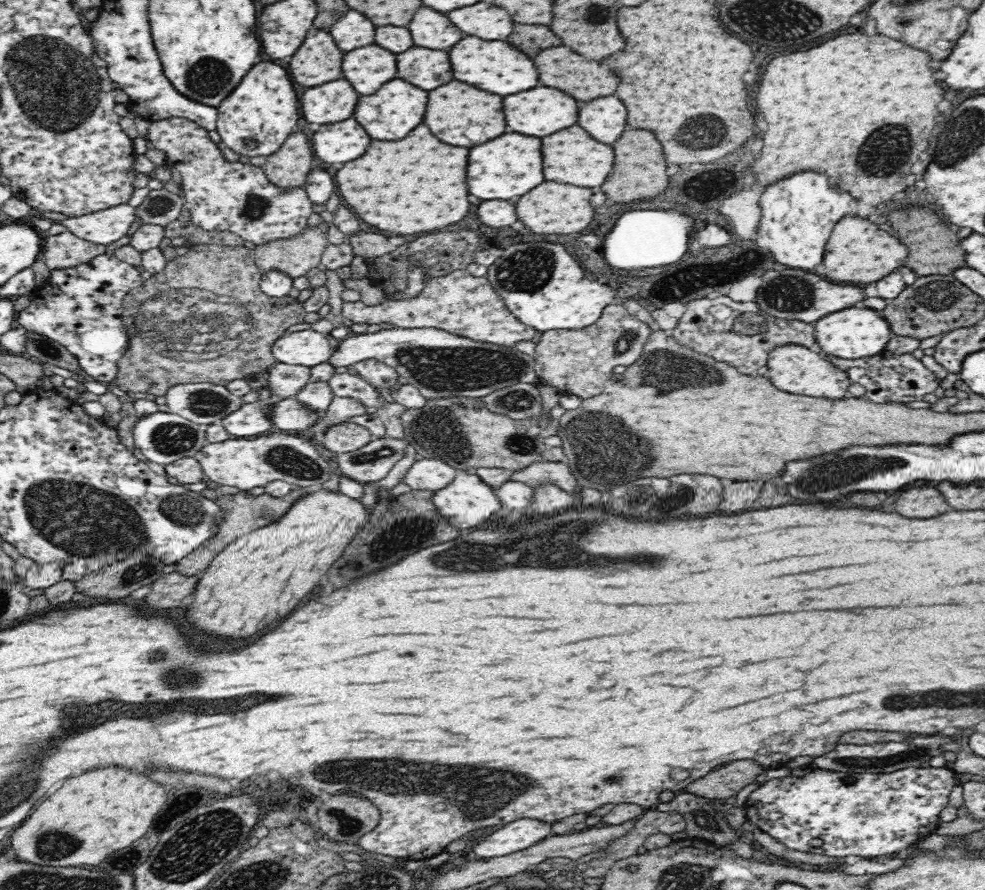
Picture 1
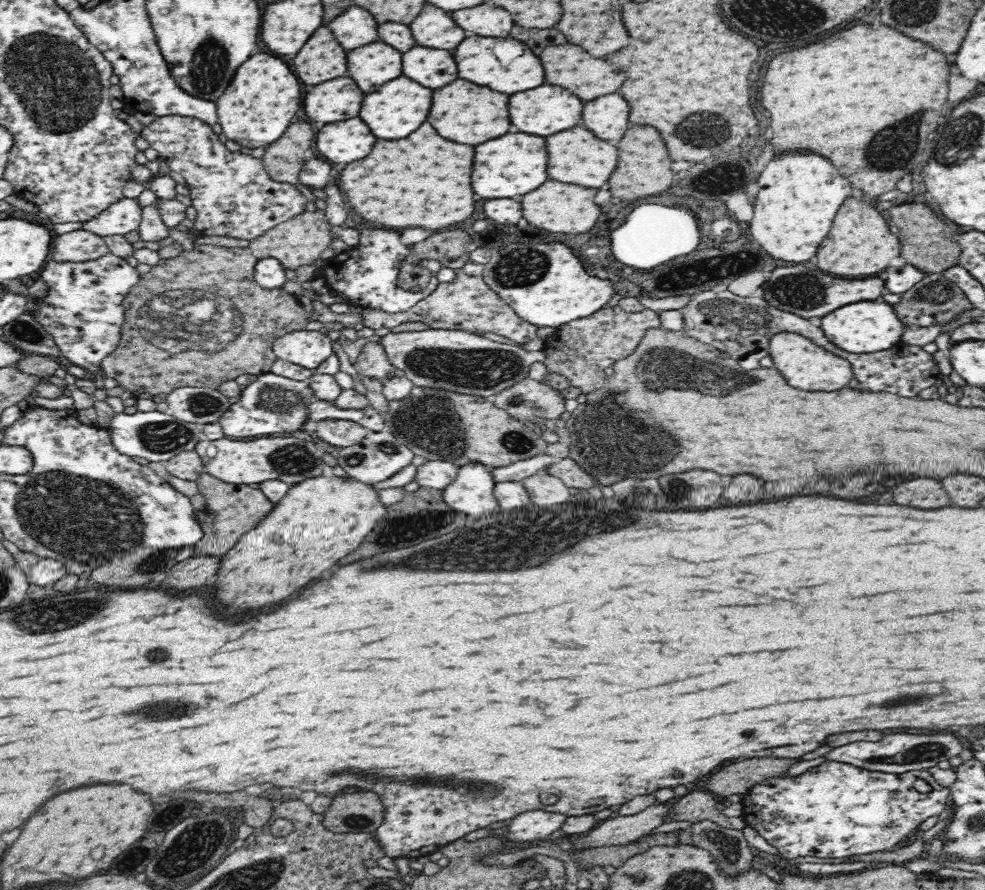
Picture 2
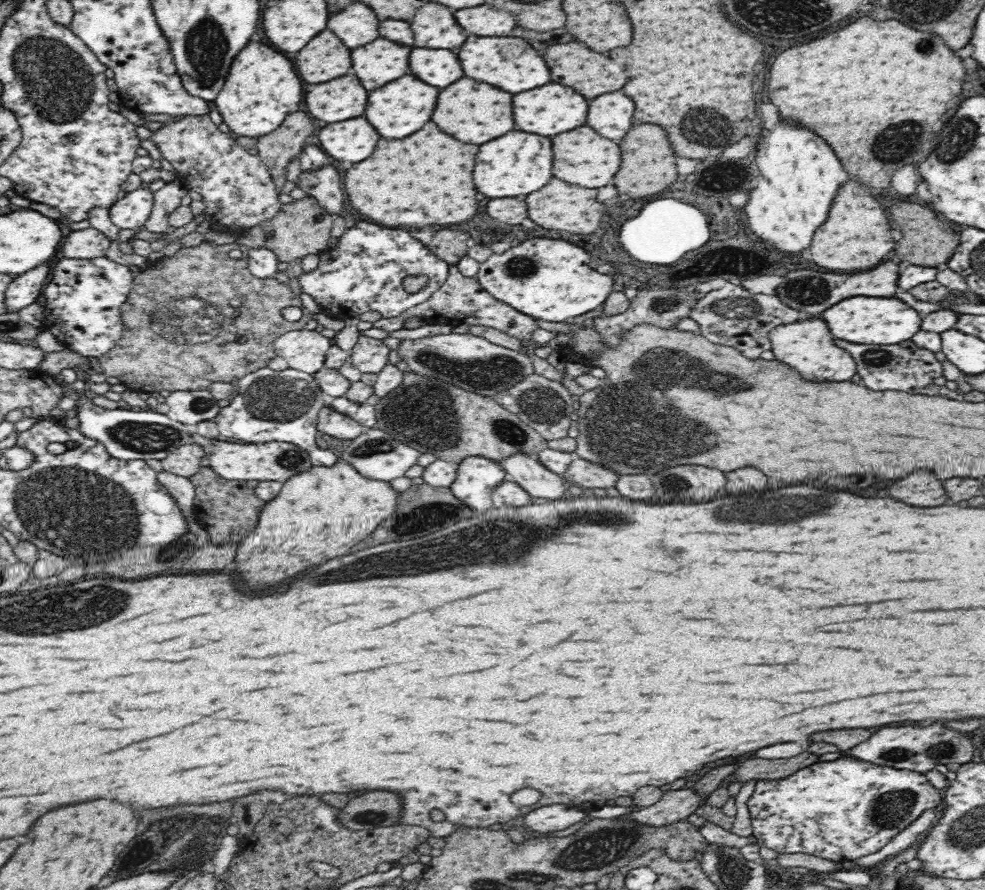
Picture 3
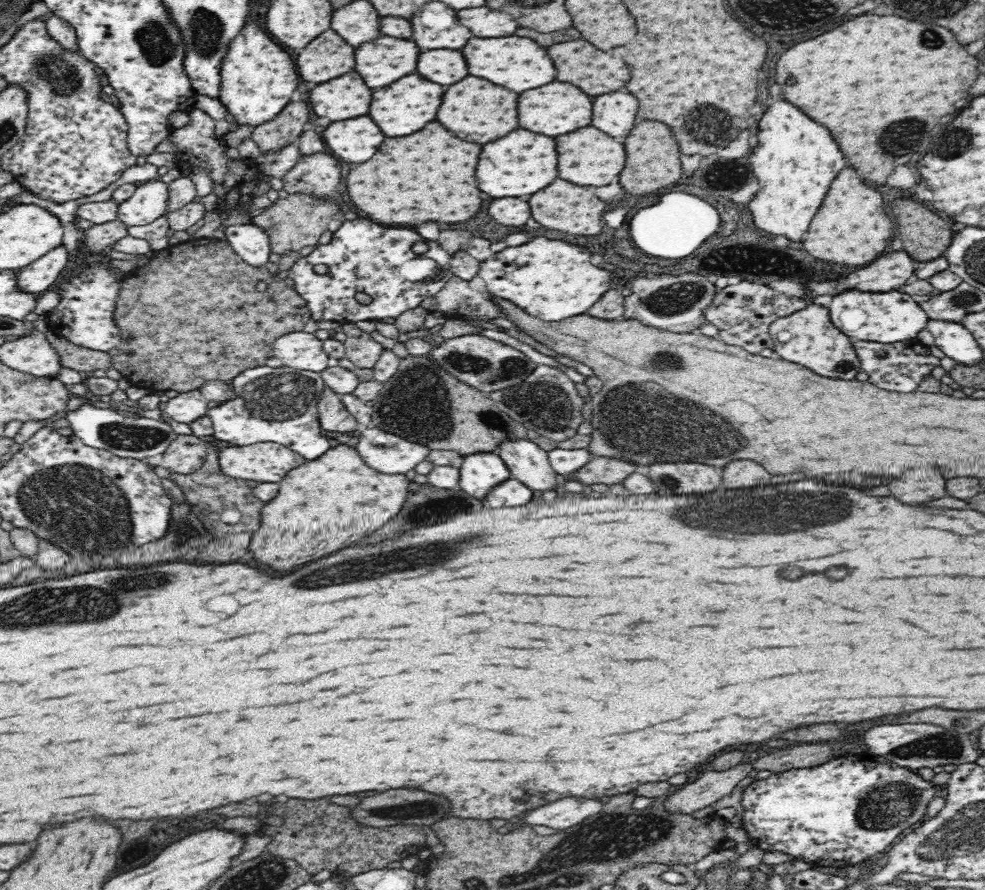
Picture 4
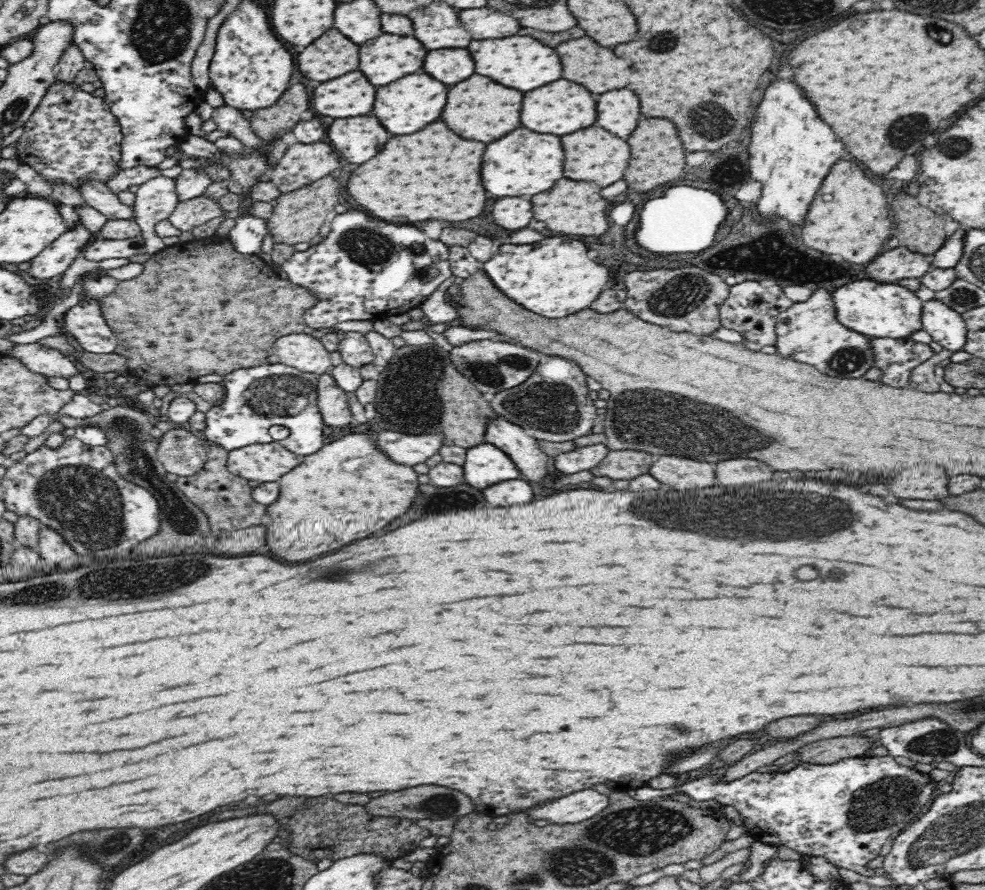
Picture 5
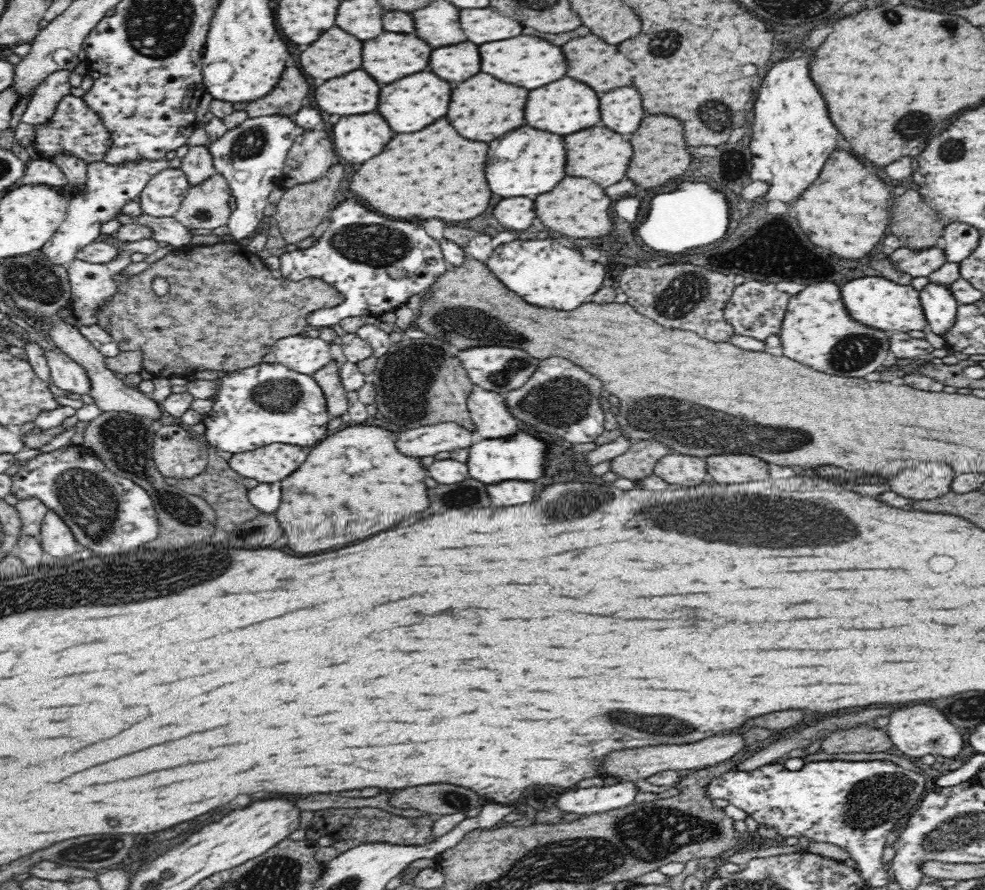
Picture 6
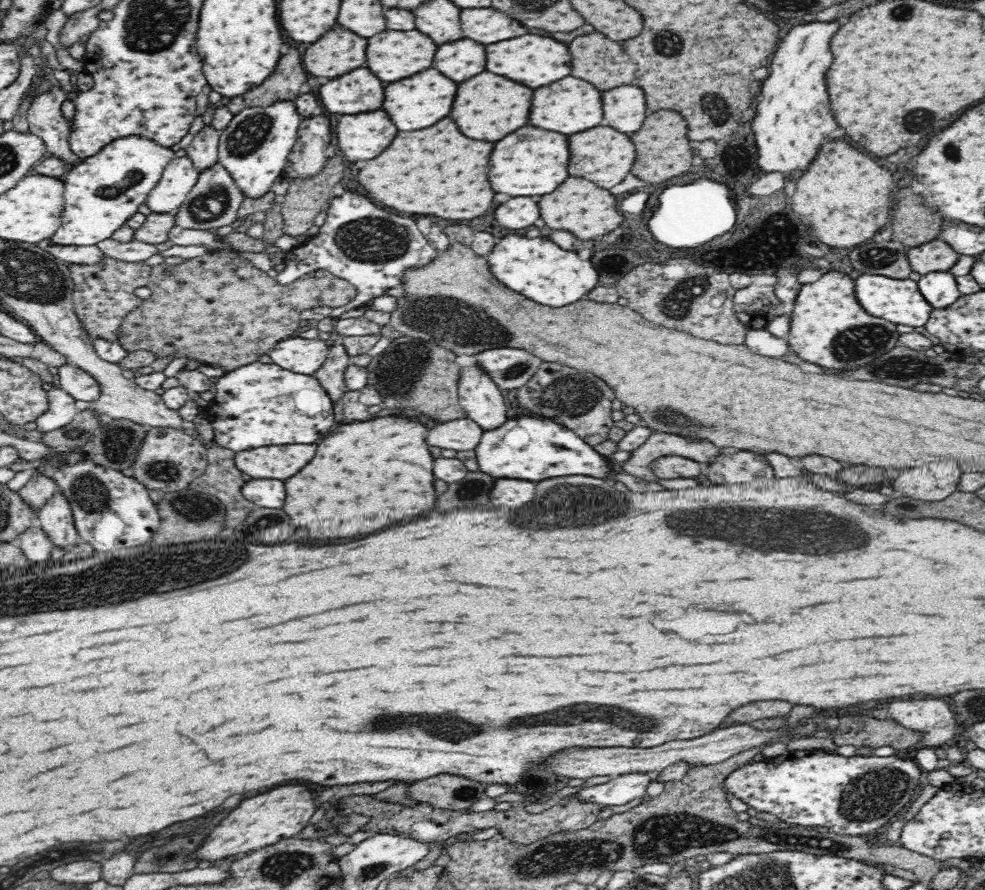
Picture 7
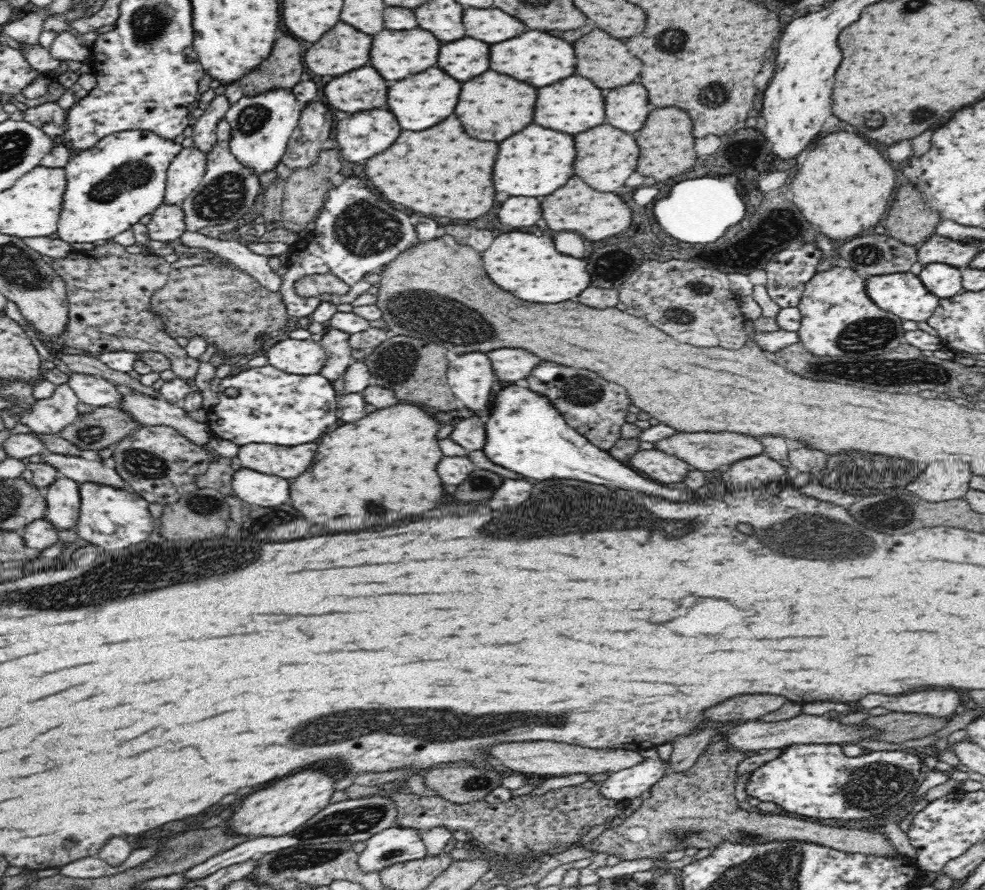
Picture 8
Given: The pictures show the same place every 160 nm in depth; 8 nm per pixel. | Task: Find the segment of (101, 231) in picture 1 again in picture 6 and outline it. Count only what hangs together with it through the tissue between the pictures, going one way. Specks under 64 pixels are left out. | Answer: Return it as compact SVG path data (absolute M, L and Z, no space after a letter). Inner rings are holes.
M170 166L156 174L144 192L140 193L140 207L145 215L173 217L178 213L190 188L188 175L182 168ZM114 236L103 237L103 244L114 246L118 254L102 264L92 264L85 260L74 259L70 264L67 264L67 271L69 272L69 279L71 282L71 302L68 305L70 314L74 316L78 327L92 326L97 324L96 313L100 308L100 302L104 298L109 298L113 294L117 293L118 286L114 282L113 278L118 272L121 272L130 265L131 256L135 253L140 254L154 254L159 249L158 242L154 239L144 239L138 242L124 242L120 239L116 239Z

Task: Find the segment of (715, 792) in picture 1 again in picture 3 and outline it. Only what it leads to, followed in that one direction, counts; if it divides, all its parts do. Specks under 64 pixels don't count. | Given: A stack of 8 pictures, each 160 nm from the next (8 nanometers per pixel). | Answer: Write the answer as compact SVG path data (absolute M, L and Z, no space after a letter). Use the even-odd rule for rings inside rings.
M802 752L794 758L780 758L780 760L764 760L764 758L754 758L744 762L742 766L734 769L731 782L749 782L756 778L759 780L781 779L818 762L818 756L812 752Z

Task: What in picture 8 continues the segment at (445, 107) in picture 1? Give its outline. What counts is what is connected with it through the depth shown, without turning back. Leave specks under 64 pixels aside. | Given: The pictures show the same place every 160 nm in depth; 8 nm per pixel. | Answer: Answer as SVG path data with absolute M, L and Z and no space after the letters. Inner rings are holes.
M488 70L462 84L462 92L460 92L458 106L456 106L456 116L462 120L462 126L472 138L502 142L510 134L516 134L518 130L532 124L534 104L536 104L534 86L526 82L518 82L516 78L510 78L506 74Z

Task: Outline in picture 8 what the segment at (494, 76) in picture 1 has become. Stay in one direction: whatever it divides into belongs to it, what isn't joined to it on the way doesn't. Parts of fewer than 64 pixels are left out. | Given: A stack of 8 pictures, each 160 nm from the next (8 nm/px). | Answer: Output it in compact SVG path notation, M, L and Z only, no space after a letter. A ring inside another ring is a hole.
M528 30L520 34L518 38L510 38L510 42L498 42L490 46L490 68L508 76L514 76L522 82L528 82L536 88L554 84L562 78L568 78L574 74L576 68L576 56L570 42L550 36L546 32Z

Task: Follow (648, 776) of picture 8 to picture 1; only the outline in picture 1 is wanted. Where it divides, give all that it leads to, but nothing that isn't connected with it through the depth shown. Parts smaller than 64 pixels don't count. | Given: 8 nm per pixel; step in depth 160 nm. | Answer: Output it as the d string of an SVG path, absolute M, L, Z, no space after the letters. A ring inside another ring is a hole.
M518 818L494 831L491 836L473 848L474 854L482 859L510 854L552 835L550 822L535 818Z

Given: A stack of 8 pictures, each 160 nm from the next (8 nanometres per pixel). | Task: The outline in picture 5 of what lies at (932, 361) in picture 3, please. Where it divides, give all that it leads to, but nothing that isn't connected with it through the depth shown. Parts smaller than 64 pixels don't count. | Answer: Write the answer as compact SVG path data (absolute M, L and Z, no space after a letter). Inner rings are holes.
M910 337L873 338L871 347L874 348L876 366L884 372L882 382L894 388L908 386L912 368L935 353L929 345L915 342Z

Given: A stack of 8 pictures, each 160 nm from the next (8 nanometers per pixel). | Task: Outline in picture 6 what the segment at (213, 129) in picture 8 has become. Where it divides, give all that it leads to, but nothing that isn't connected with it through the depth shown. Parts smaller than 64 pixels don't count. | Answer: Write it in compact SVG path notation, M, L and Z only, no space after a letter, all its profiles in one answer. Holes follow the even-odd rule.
M209 145L190 146L187 154L181 158L181 168L188 175L188 183L197 186L217 171Z

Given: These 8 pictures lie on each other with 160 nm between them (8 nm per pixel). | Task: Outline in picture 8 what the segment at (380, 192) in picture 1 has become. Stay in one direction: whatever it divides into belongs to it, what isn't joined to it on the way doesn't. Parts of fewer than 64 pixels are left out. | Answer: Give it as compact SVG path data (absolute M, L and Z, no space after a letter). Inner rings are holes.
M452 114L436 128L424 132L402 132L394 142L394 146L370 158L364 170L372 186L378 188L378 192L382 192L382 196L388 202L396 200L398 204L414 208L416 212L424 212L428 216L430 214L450 216L450 218L462 216L462 220L474 220L486 214L494 204L496 192L492 182L492 168L496 162L494 158L496 148L498 144L494 142L480 142L466 136L466 132L462 134L458 116Z

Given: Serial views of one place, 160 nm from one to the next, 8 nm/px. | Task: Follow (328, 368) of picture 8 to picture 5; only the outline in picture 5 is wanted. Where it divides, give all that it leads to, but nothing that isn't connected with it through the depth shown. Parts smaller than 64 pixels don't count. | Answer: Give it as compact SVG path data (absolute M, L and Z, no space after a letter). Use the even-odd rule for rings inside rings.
M329 371L318 375L317 405L326 426L346 426L352 422L353 416L349 407L346 391L342 390L342 388L336 384L336 379Z

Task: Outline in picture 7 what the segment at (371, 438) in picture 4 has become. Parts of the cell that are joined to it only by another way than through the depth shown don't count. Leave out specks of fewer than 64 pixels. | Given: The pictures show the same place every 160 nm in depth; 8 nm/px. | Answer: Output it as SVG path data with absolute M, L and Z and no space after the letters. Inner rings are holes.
M463 416L434 426L428 432L428 444L448 450L458 450L458 452L474 450L483 432L484 429L480 428L479 424Z

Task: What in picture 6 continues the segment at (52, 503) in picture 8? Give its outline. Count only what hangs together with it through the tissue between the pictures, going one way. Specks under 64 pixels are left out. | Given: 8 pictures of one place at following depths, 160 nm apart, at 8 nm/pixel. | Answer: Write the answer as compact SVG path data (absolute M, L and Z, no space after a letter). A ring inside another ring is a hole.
M51 508L44 516L38 539L42 548L56 558L74 554L80 548L79 542L75 539L65 520L62 520L60 515Z

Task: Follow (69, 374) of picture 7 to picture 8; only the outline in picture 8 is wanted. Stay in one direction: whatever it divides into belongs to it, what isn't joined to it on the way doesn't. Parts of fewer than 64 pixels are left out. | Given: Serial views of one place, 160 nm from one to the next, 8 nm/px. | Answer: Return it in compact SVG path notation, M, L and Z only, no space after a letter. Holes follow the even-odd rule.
M70 373L67 383L78 396L79 402L94 408L118 405L123 397L118 385L94 375Z

